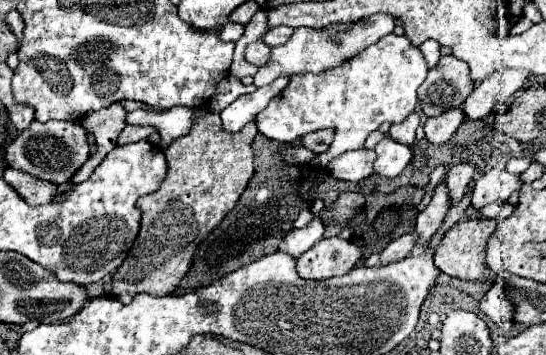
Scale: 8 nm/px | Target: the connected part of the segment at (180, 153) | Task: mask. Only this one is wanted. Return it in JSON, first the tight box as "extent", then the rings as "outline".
{"extent":[111,114,258,304],"outline":[[[201,114],[185,138],[179,138],[171,142],[163,154],[169,162],[169,172],[161,188],[149,196],[141,196],[137,200],[137,208],[141,210],[141,228],[135,238],[133,248],[129,250],[123,264],[117,268],[117,272],[111,276],[111,294],[121,302],[129,304],[135,294],[145,292],[151,296],[167,296],[171,294],[185,272],[189,270],[191,258],[195,254],[195,248],[205,240],[205,236],[225,218],[225,214],[237,204],[239,196],[243,194],[247,182],[253,176],[253,152],[251,142],[258,133],[254,121],[249,122],[239,132],[227,132],[223,130],[219,115]]]}

